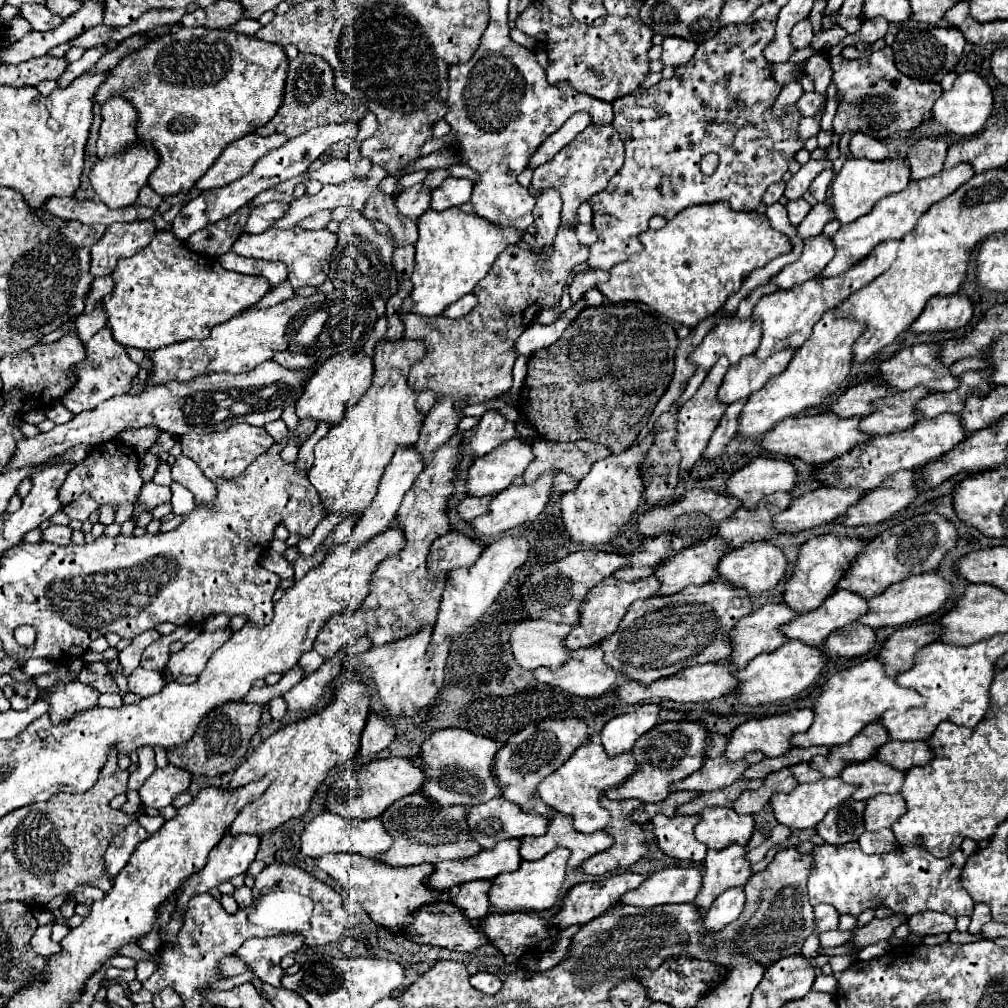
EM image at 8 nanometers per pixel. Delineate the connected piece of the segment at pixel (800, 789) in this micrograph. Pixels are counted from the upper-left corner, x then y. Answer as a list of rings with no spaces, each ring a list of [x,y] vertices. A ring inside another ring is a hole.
[[[840,777],[820,779],[816,783],[802,783],[792,793],[774,793],[770,803],[772,803],[772,811],[778,823],[790,829],[810,829],[810,827],[816,827],[832,807],[838,807],[842,801],[850,799],[854,789],[856,787],[844,783]]]

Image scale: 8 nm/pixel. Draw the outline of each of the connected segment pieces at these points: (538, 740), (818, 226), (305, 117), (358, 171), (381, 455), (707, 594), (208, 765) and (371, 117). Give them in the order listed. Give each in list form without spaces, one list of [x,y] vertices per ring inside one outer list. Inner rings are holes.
[[[570,717],[570,719],[546,719],[538,725],[528,725],[526,729],[514,733],[508,743],[496,753],[494,773],[498,779],[498,785],[502,787],[502,797],[518,803],[524,811],[550,815],[554,813],[554,807],[548,807],[544,801],[536,799],[536,787],[544,777],[554,773],[568,757],[574,755],[576,749],[588,743],[588,725],[582,719]]]
[[[826,203],[814,205],[812,211],[806,215],[806,219],[804,219],[804,221],[800,223],[800,227],[798,227],[800,237],[806,241],[806,239],[810,239],[810,237],[820,235],[820,233],[822,233],[822,227],[824,227],[826,221],[830,221],[830,219],[834,219],[830,205],[826,205]]]
[[[300,53],[296,59],[290,61],[282,107],[278,109],[274,119],[268,125],[262,125],[260,129],[256,129],[256,133],[262,137],[282,133],[282,135],[288,135],[288,139],[292,139],[292,137],[302,135],[304,131],[318,127],[318,125],[344,123],[344,121],[358,123],[366,113],[368,113],[366,105],[362,105],[362,103],[358,105],[356,101],[352,101],[350,97],[346,97],[344,93],[340,93],[334,87],[334,73],[324,59],[320,59],[316,55]]]
[[[360,157],[358,163],[354,165],[354,177],[356,177],[356,179],[366,179],[366,175],[370,173],[370,169],[372,169],[370,159],[368,159],[368,157]]]
[[[382,339],[376,345],[374,351],[374,379],[372,385],[368,387],[368,391],[362,395],[360,401],[356,401],[352,407],[346,409],[344,419],[334,425],[328,435],[324,439],[320,439],[320,443],[314,449],[314,467],[308,473],[310,483],[316,487],[320,501],[324,505],[324,509],[330,515],[352,515],[352,513],[362,513],[364,507],[368,507],[368,503],[372,503],[372,497],[376,495],[380,477],[386,469],[386,465],[390,463],[394,451],[398,447],[412,447],[420,435],[420,427],[424,421],[424,415],[418,413],[418,409],[414,407],[416,395],[412,393],[412,389],[408,387],[408,371],[410,365],[416,363],[418,359],[424,357],[424,345],[422,341],[412,341],[412,339],[400,339],[396,343]]]
[[[716,579],[706,585],[688,585],[680,593],[650,597],[632,603],[618,631],[604,639],[604,661],[640,683],[668,677],[690,665],[702,665],[726,659],[730,655],[730,631],[734,625],[752,613],[748,591]]]
[[[240,701],[240,703],[226,703],[226,705],[218,707],[218,709],[214,709],[200,723],[196,735],[188,743],[168,751],[170,765],[186,769],[192,775],[214,777],[214,775],[232,773],[242,763],[242,759],[246,759],[246,755],[248,755],[250,739],[258,731],[260,713],[262,713],[260,705],[250,705],[250,703],[244,703],[244,701]]]
[[[368,113],[368,115],[366,115],[366,117],[360,121],[360,131],[358,131],[358,137],[356,137],[356,141],[358,141],[358,143],[362,143],[364,139],[372,137],[372,135],[376,133],[376,129],[378,129],[376,115],[374,115],[374,113]]]

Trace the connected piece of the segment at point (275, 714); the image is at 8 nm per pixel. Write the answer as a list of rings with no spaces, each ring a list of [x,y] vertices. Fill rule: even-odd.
[[[276,697],[269,702],[270,715],[274,720],[281,720],[287,713],[287,704],[283,697]]]

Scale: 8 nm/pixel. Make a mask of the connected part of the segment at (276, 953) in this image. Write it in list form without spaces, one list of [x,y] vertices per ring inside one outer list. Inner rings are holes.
[[[298,933],[264,937],[264,939],[248,939],[240,949],[238,957],[248,963],[248,967],[272,987],[282,987],[280,979],[284,977],[284,969],[280,967],[280,959],[288,953],[296,953],[304,947],[304,937]]]

